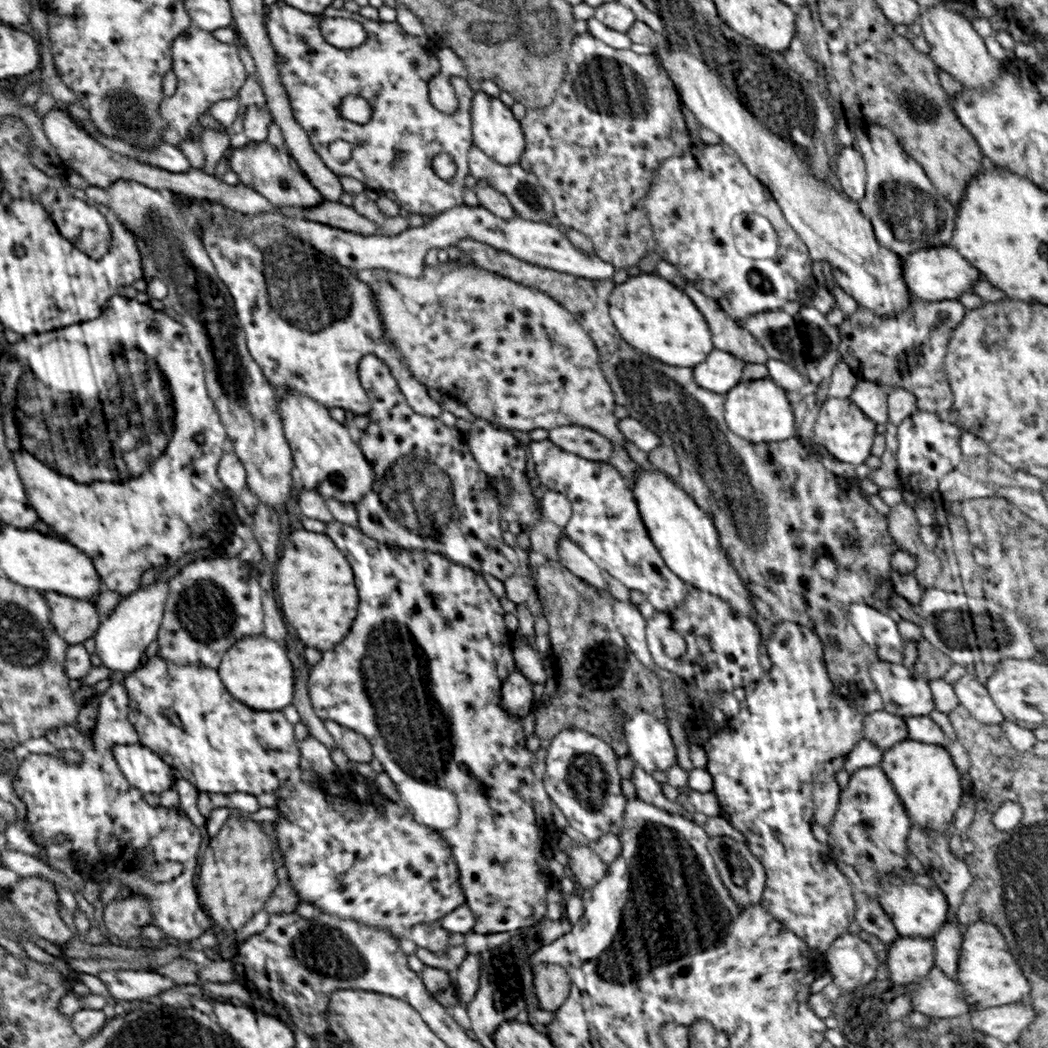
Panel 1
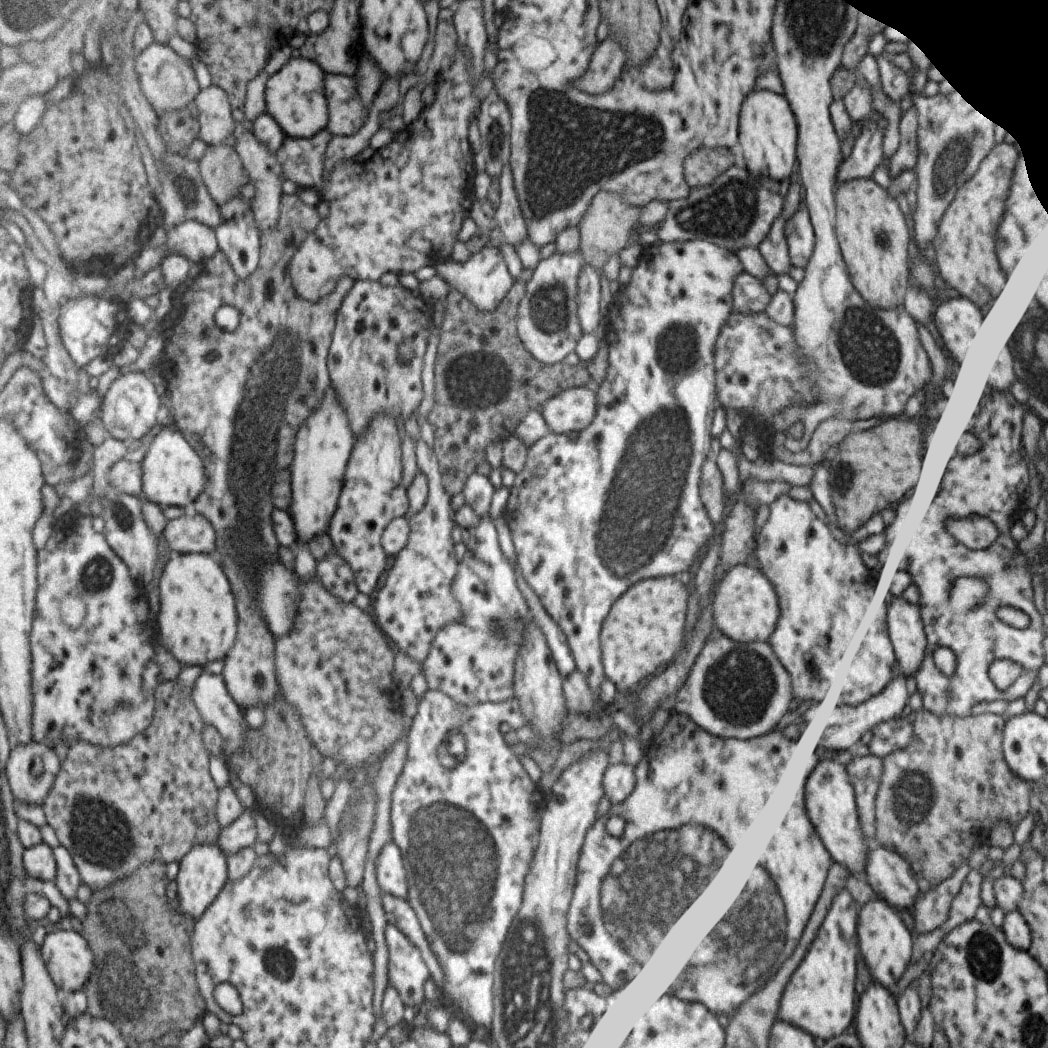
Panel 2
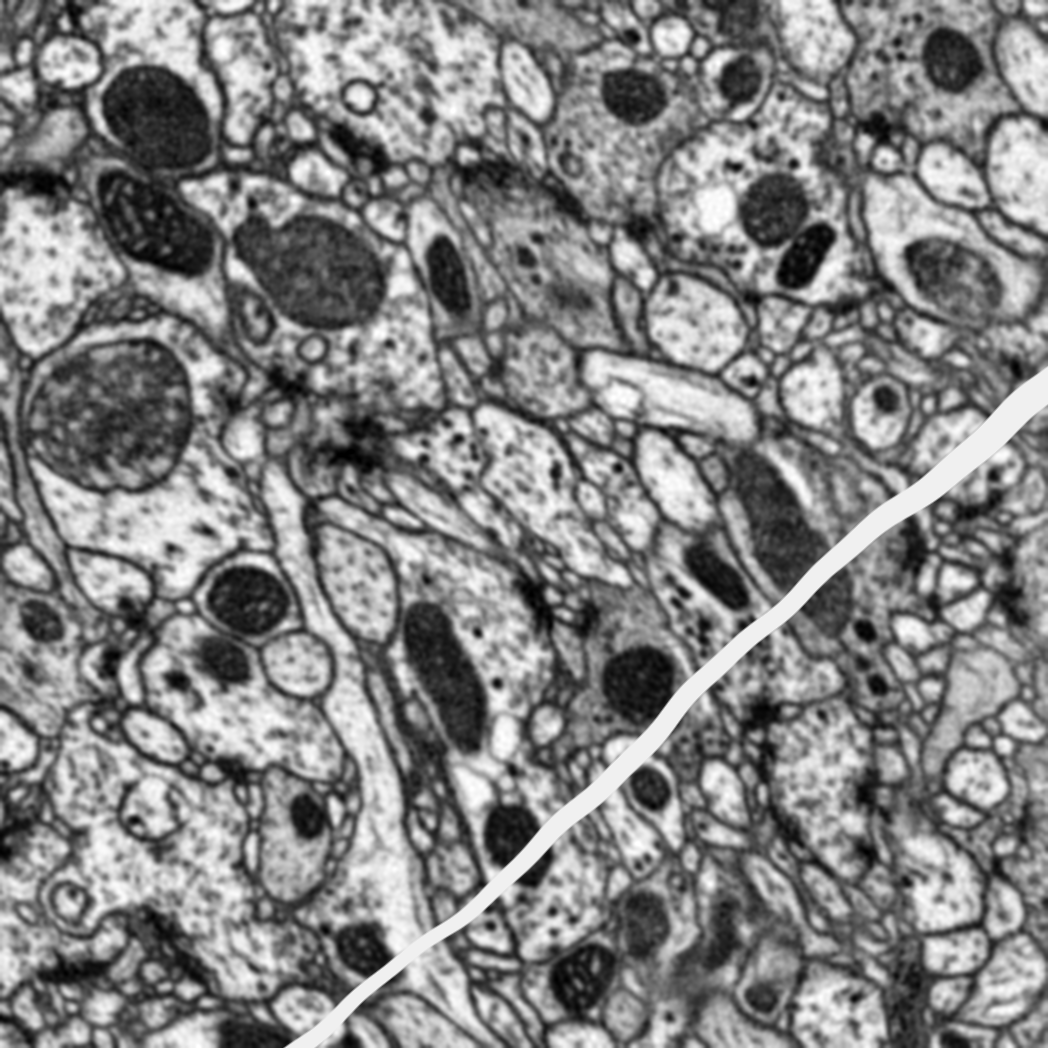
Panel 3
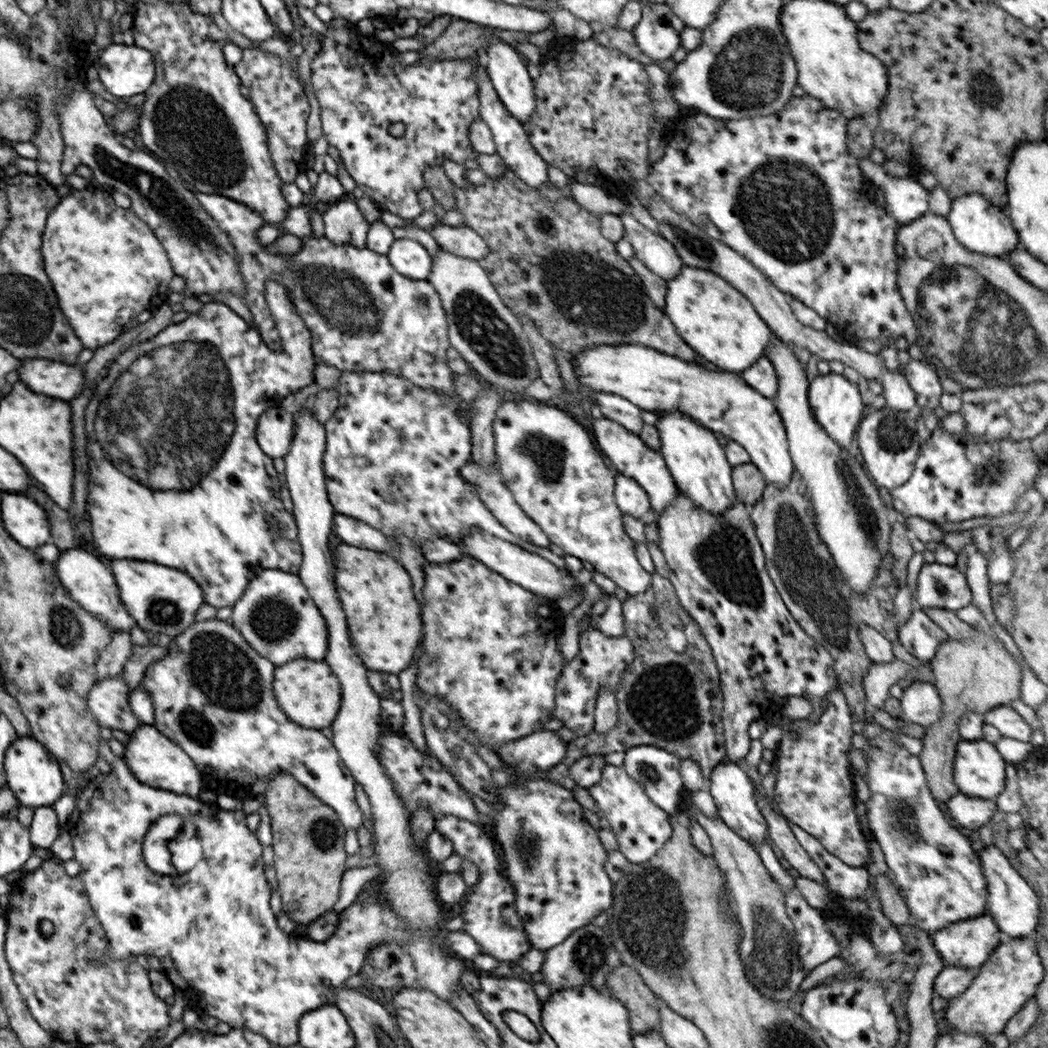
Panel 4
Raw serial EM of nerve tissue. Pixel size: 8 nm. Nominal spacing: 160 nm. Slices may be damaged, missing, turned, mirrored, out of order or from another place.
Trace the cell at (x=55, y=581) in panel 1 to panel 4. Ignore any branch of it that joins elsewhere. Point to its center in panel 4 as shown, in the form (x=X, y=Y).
(x=161, y=599)

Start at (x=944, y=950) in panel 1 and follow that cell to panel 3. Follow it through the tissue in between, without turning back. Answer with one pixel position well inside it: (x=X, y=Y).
(x=1005, y=914)

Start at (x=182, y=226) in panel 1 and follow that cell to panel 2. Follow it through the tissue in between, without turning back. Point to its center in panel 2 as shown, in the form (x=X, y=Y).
(x=530, y=1024)

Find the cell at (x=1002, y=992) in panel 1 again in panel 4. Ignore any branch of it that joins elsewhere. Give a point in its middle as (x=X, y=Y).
(x=1012, y=976)

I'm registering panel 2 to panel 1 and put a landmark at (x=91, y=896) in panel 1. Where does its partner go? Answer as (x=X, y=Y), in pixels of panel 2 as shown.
(x=1023, y=551)

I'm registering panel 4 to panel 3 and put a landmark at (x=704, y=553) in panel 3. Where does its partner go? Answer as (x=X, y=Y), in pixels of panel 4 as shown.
(x=730, y=561)

